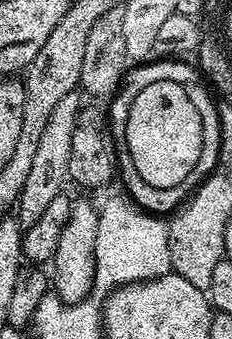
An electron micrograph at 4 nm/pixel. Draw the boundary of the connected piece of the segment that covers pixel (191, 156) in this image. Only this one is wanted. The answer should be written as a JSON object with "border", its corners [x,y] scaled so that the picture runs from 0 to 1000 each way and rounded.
{"border":[[[647,251],[647,263],[578,298],[552,437],[560,451],[578,451],[578,475],[595,475],[595,499],[612,499],[612,522],[629,522],[629,534],[664,534],[664,546],[750,546],[750,534],[784,534],[784,522],[802,522],[802,499],[853,478],[853,333],[836,333],[836,310],[802,298],[802,274],[784,274],[767,251]]]}

